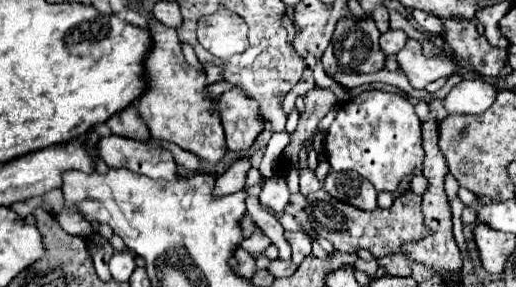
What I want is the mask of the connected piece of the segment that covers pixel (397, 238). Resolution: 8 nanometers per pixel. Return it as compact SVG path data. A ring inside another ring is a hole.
M319 190L307 196L307 212L311 216L313 230L321 238L333 242L333 246L341 252L355 252L357 248L365 248L375 258L383 258L387 254L397 254L401 250L401 244L425 238L429 234L429 228L425 228L421 214L421 196L413 192L403 194L399 200L393 202L389 210L375 208L373 212L363 212L349 204L333 202L325 190Z

